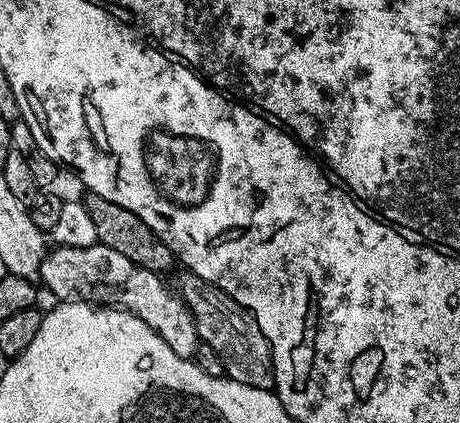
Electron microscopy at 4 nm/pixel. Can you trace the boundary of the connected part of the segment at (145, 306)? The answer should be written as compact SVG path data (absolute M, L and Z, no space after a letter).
M95 244L88 248L68 248L67 246L58 246L47 253L46 258L42 261L42 266L38 270L38 278L41 285L51 290L58 297L58 300L67 302L88 302L91 304L103 304L108 308L117 308L127 310L129 314L135 314L148 328L152 328L160 337L176 352L176 356L181 358L193 359L194 353L200 350L200 339L198 329L194 323L192 312L186 303L182 301L182 295L170 290L162 283L163 275L161 273L140 268L140 264L132 264L128 256L115 252L113 248L101 244Z

